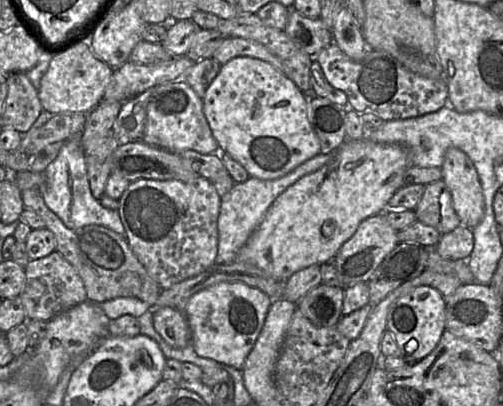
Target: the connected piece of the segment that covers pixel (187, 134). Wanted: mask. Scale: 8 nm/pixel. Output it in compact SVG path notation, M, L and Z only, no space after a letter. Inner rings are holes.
M169 81L152 89L146 109L143 140L153 146L170 151L192 150L222 158L226 154L214 138L203 112L202 98L185 82Z

